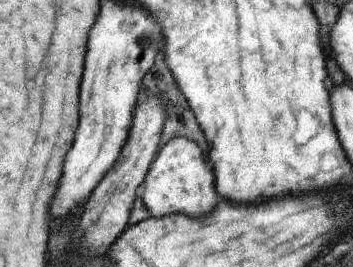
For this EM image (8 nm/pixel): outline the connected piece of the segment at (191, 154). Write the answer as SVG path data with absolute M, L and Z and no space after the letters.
M179 137L171 139L155 157L155 162L148 171L141 199L146 203L145 207L157 217L169 214L183 214L188 218L193 218L193 215L201 217L213 213L219 203L215 193L216 185L217 177L213 177L211 169L207 169L201 149L193 141Z

